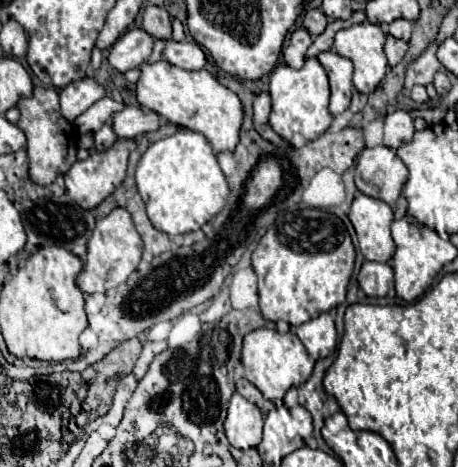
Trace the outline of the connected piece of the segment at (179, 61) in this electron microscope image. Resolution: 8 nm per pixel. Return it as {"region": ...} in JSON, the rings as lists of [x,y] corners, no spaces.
{"region":[[[166,42],[162,58],[184,70],[200,70],[206,64],[206,56],[196,42]]]}

